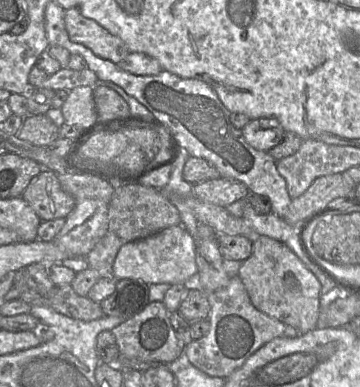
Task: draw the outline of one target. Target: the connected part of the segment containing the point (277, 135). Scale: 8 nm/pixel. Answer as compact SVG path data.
M273 117L250 119L241 131L250 146L266 152L278 145L285 134L280 122Z

